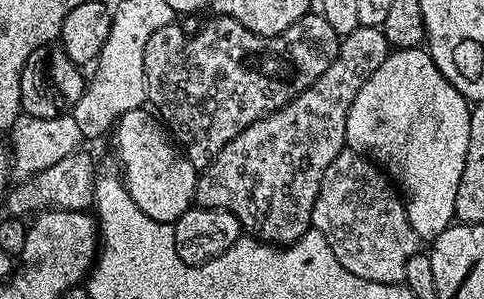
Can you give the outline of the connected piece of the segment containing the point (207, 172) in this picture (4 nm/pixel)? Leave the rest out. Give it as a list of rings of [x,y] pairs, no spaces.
[[[360,27],[351,34],[344,36],[341,40],[341,49],[337,51],[335,62],[331,62],[331,66],[327,66],[327,70],[323,70],[323,74],[319,74],[319,78],[315,82],[311,82],[311,86],[307,86],[307,90],[303,90],[303,94],[299,94],[279,110],[268,112],[263,118],[251,122],[251,126],[247,126],[235,139],[227,142],[227,146],[223,146],[223,150],[219,150],[219,154],[206,168],[200,169],[195,194],[193,195],[194,201],[203,208],[222,208],[231,214],[235,214],[235,218],[239,218],[242,229],[253,239],[260,240],[263,244],[288,246],[295,243],[299,238],[303,238],[303,234],[310,231],[313,222],[313,207],[315,206],[315,198],[319,198],[319,186],[323,182],[323,174],[327,174],[327,166],[331,166],[331,162],[335,162],[337,155],[346,151],[347,114],[351,110],[359,90],[367,82],[367,78],[371,78],[371,74],[375,74],[375,70],[379,70],[379,66],[383,66],[383,62],[388,58],[390,51],[391,46],[380,28]]]

